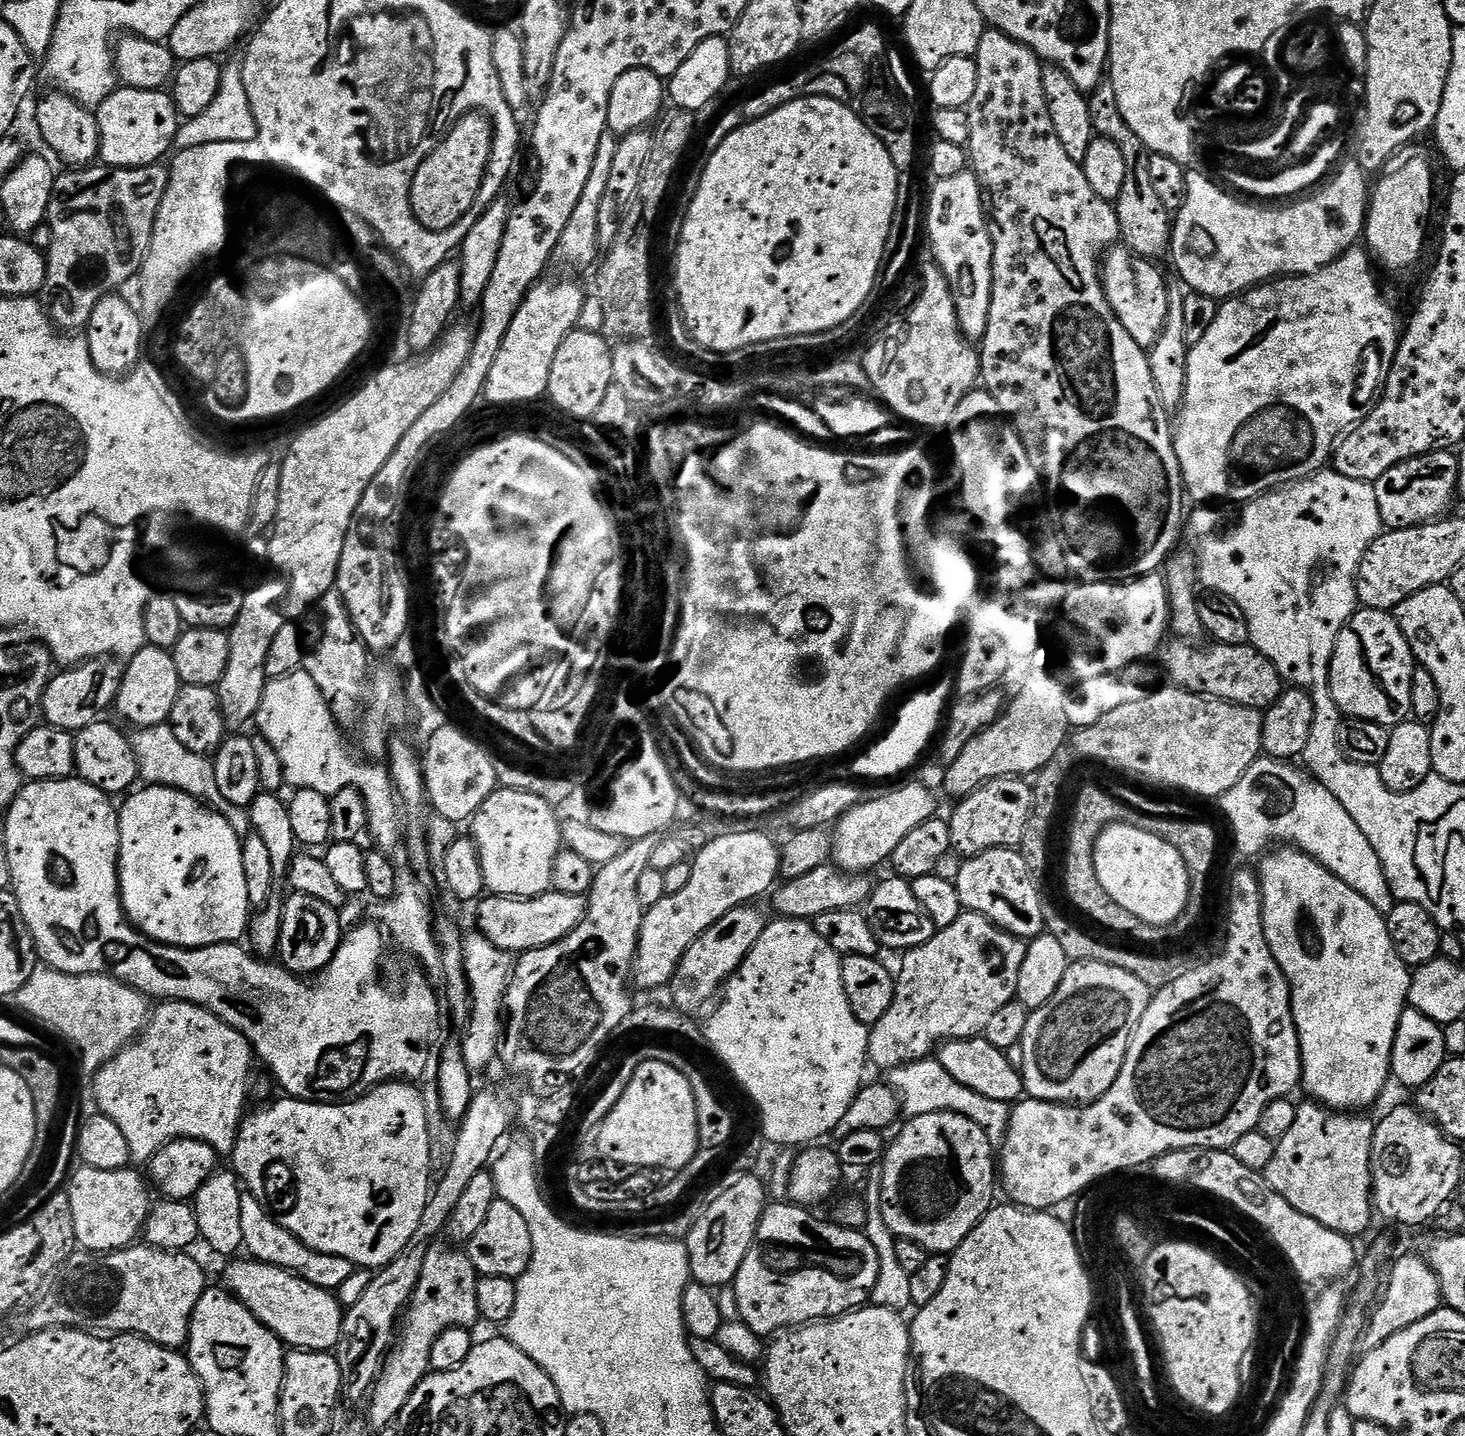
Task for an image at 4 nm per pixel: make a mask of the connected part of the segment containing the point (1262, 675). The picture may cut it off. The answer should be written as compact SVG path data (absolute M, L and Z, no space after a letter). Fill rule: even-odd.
M1172 638L1161 647L1158 653L1159 667L1169 676L1177 688L1193 692L1199 696L1211 696L1213 700L1225 700L1238 706L1267 710L1285 691L1282 674L1270 662L1270 658L1253 648L1251 643L1242 646L1226 646L1213 643L1212 648L1199 648L1188 638Z

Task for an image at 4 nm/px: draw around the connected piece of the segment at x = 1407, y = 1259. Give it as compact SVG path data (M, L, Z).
M1423 1255L1404 1256L1396 1265L1391 1265L1392 1273L1388 1276L1388 1289L1383 1289L1378 1303L1364 1329L1362 1348L1364 1352L1374 1350L1386 1342L1386 1338L1394 1338L1402 1330L1414 1326L1414 1322L1422 1322L1430 1314L1442 1307L1440 1283L1434 1270L1428 1265Z

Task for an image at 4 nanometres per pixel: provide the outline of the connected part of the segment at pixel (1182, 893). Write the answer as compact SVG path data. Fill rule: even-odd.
M1134 822L1112 824L1102 830L1094 846L1094 866L1098 870L1098 882L1102 882L1102 890L1106 890L1106 894L1114 898L1122 910L1134 914L1134 918L1141 920L1144 925L1166 927L1174 923L1187 908L1191 882L1188 880L1188 867L1182 854L1178 854L1170 842L1142 830Z

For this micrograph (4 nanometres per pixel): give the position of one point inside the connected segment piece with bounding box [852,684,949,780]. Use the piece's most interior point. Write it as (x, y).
(916, 723)

